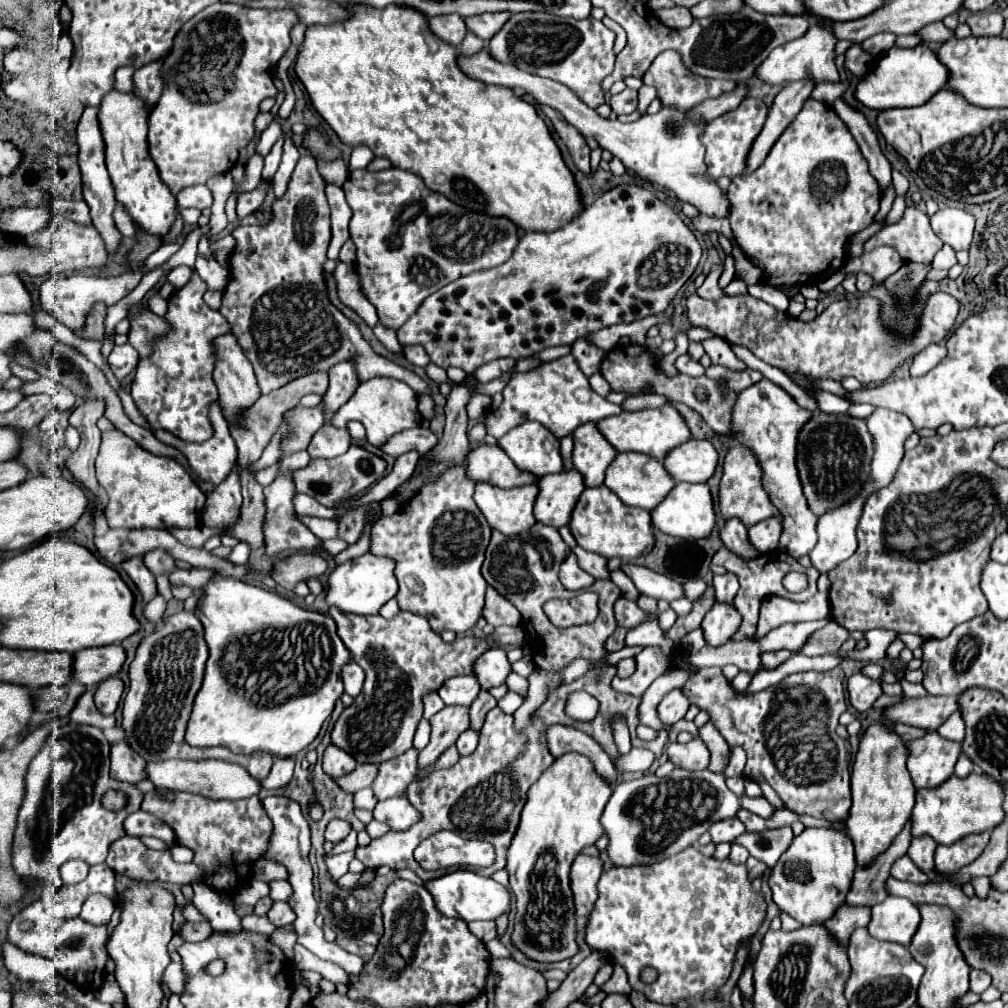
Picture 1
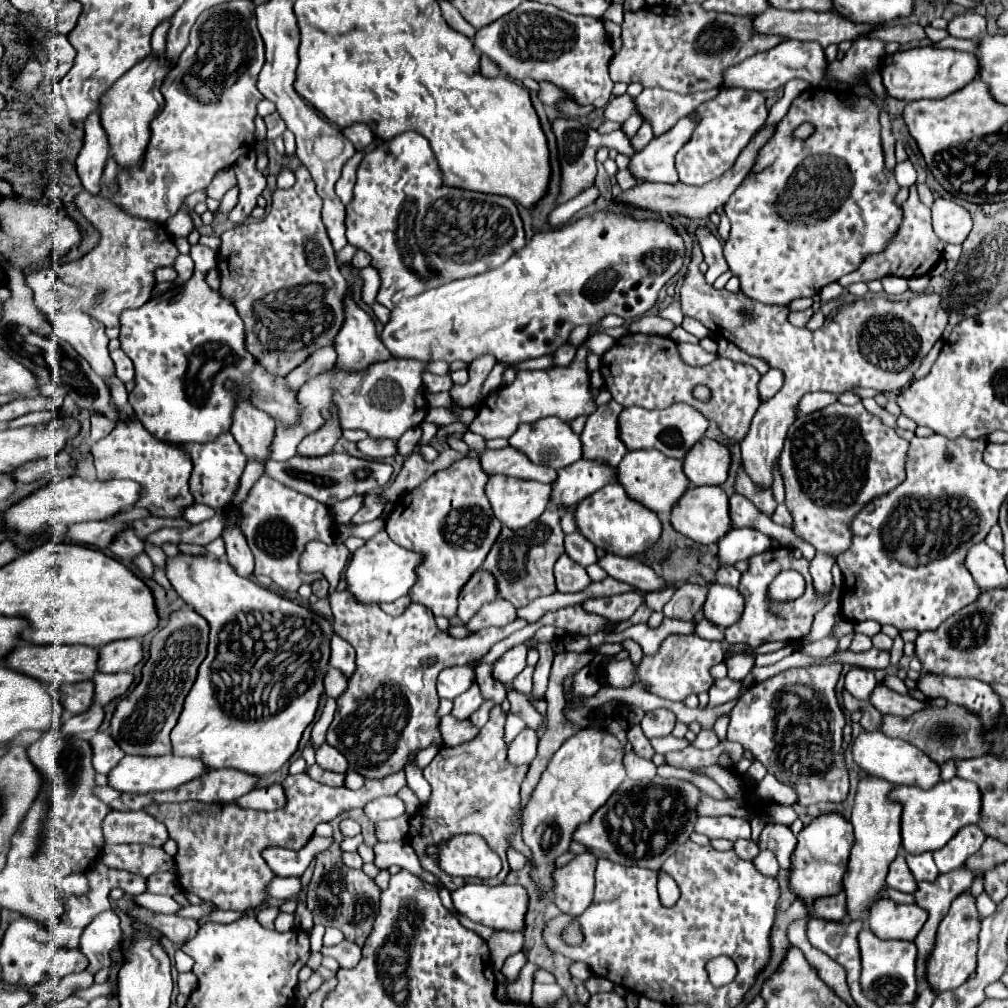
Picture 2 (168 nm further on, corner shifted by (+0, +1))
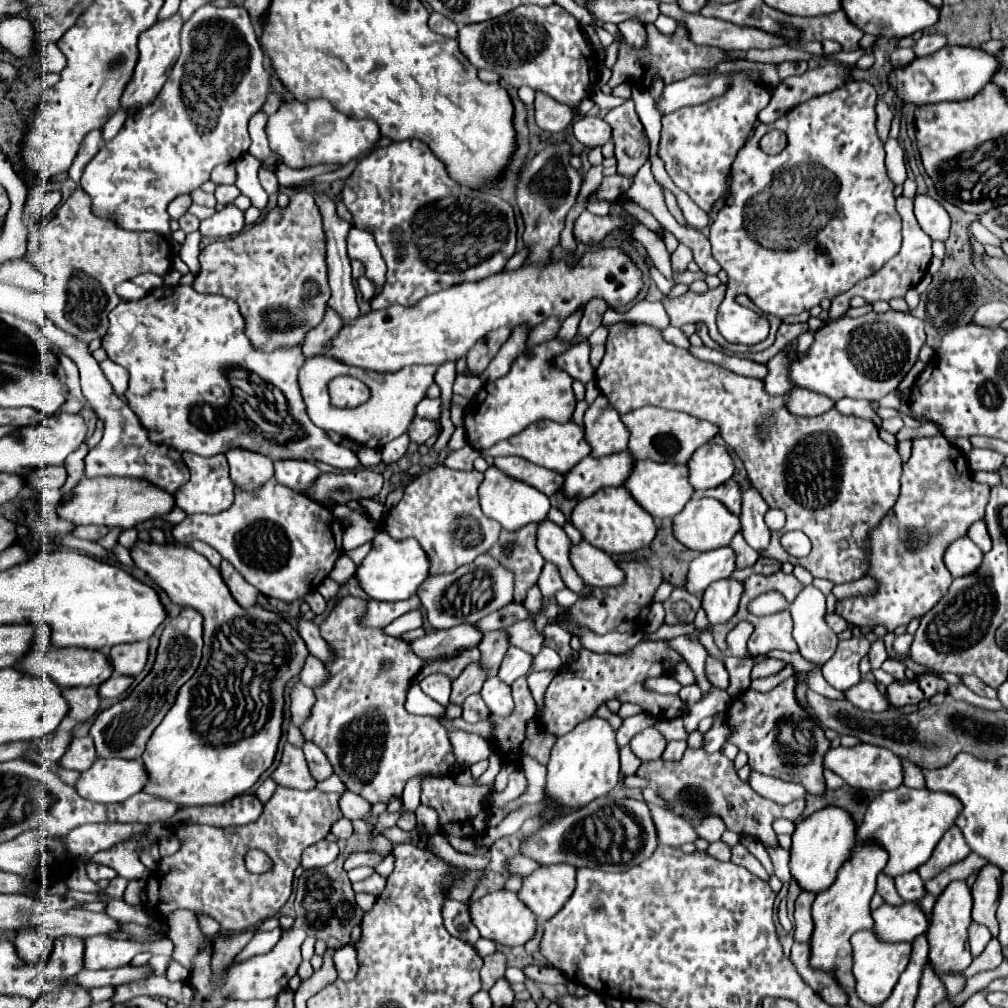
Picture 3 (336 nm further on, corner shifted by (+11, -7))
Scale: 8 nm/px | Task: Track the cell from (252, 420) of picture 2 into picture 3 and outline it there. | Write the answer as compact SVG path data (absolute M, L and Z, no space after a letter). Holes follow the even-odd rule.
M231 449L227 453L231 483L247 493L255 493L265 481L273 477L273 461L265 455L257 455L243 449Z

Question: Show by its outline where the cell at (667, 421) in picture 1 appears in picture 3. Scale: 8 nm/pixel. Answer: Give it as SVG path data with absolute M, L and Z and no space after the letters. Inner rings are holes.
M641 407L637 411L631 411L621 417L623 423L631 431L629 449L635 455L635 459L651 459L651 461L673 461L673 463L687 463L691 455L705 443L709 443L717 433L719 427L709 421L701 421L697 417L691 417L689 413L681 411L667 411L661 407Z

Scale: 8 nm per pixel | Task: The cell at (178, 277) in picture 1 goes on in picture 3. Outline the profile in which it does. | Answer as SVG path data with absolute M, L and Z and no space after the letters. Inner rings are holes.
M141 273L141 275L133 277L131 281L133 281L135 285L139 285L139 287L143 287L145 291L151 291L151 289L157 289L157 287L163 285L163 277L155 275L155 273Z

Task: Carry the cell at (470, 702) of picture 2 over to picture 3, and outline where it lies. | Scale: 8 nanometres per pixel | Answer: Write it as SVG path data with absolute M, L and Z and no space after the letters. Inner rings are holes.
M479 661L469 663L461 671L461 675L457 679L453 679L453 685L451 685L451 701L457 703L457 705L461 705L471 693L481 691L485 679L487 679L487 673L481 667L481 663Z

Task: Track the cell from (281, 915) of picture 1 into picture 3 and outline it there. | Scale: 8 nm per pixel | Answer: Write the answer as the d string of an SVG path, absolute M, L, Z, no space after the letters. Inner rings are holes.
M281 929L255 931L253 939L251 939L251 941L247 943L247 947L237 955L235 963L241 963L241 961L245 961L245 959L249 959L249 957L253 957L253 955L257 955L257 953L267 953L267 951L271 951L271 947L279 941L279 937L281 937Z

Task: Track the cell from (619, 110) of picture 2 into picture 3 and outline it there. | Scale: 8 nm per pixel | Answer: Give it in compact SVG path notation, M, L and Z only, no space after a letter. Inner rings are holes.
M585 115L573 123L573 135L579 143L593 149L605 145L611 139L611 127L601 117Z

